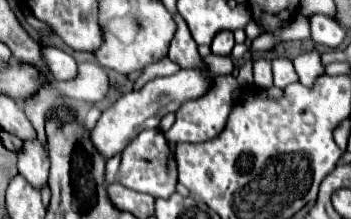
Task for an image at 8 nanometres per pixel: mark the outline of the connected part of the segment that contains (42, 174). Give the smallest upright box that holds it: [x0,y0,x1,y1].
[17,137,49,189]

